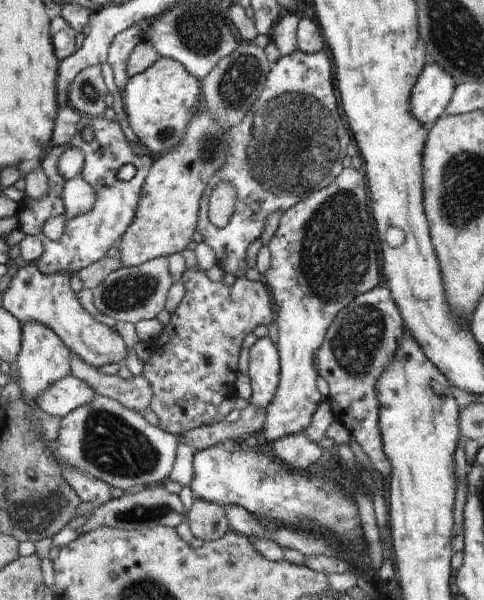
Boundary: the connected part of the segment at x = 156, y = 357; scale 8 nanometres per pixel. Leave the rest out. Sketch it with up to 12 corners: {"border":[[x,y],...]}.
{"border":[[186,269],[141,373],[159,427],[212,423],[242,341],[274,321],[264,280]]}

